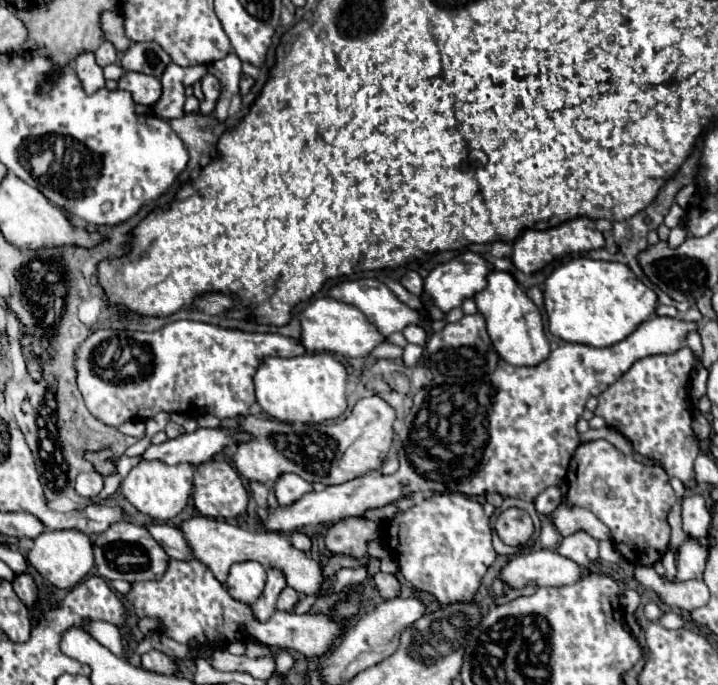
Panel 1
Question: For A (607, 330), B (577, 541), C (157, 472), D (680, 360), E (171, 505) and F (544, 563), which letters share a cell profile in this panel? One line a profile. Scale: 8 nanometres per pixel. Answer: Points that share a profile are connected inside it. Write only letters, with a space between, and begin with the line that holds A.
A
B
C E
D
F

